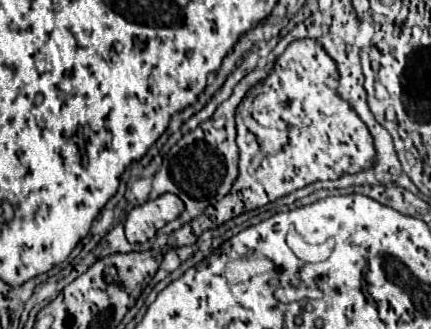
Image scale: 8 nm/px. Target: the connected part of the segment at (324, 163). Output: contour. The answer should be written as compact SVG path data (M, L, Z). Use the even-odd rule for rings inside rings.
M313 39L293 41L293 45L289 45L285 53L277 57L273 71L263 81L253 85L241 101L241 107L237 107L235 123L237 147L241 155L239 177L235 179L229 195L225 195L225 199L217 201L215 205L209 205L191 223L185 223L181 229L173 231L169 235L171 247L193 245L203 231L215 229L241 213L273 203L275 199L285 197L309 183L337 179L345 173L357 173L373 163L373 137L357 113L347 105L347 101L343 101L333 89L325 85L329 75L337 75L337 65ZM247 117L255 119L263 127L277 127L287 135L285 147L281 151L263 155L259 167L253 169L251 165L259 153L259 141L255 133L247 129Z

